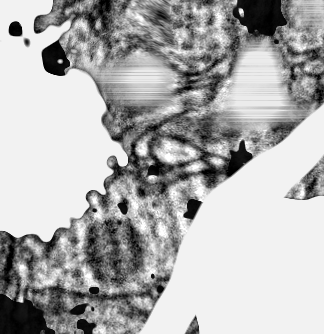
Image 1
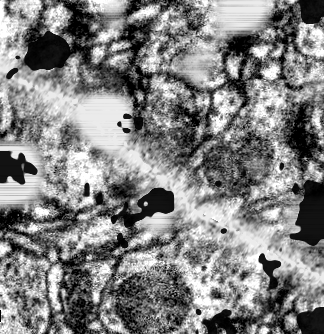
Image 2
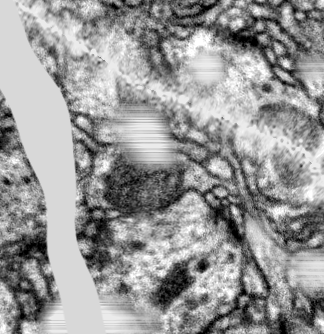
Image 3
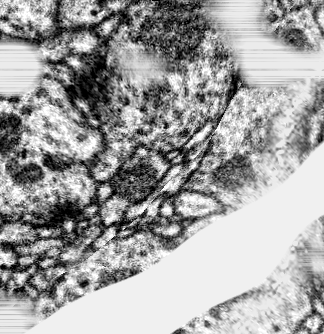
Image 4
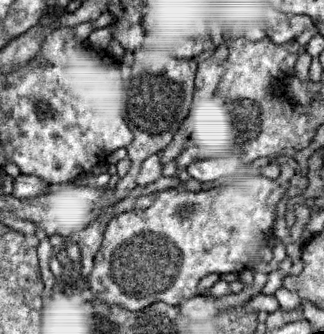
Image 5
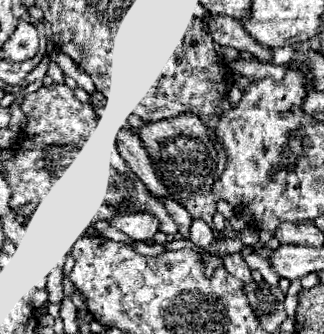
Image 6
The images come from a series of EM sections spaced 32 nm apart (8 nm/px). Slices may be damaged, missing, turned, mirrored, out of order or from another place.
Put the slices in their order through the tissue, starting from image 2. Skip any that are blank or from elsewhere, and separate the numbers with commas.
2, 5, 3, 6, 1, 4

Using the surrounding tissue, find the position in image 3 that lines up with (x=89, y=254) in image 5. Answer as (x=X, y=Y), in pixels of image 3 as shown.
(x=294, y=210)

